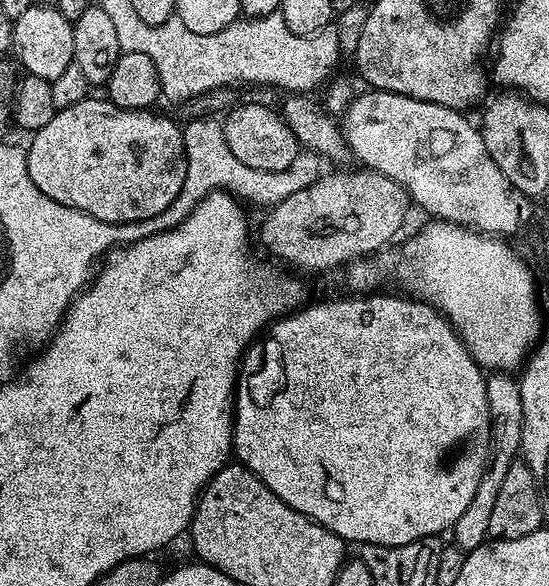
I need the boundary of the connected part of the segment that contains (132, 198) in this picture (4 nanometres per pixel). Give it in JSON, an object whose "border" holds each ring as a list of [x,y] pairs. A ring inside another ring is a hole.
{"border":[[[109,98],[94,99],[57,109],[52,122],[29,137],[30,148],[25,149],[28,178],[48,198],[100,218],[100,222],[135,224],[168,210],[176,202],[176,194],[180,194],[186,177],[186,147],[180,124],[166,116],[157,116],[154,110],[128,110],[116,106]]]}

